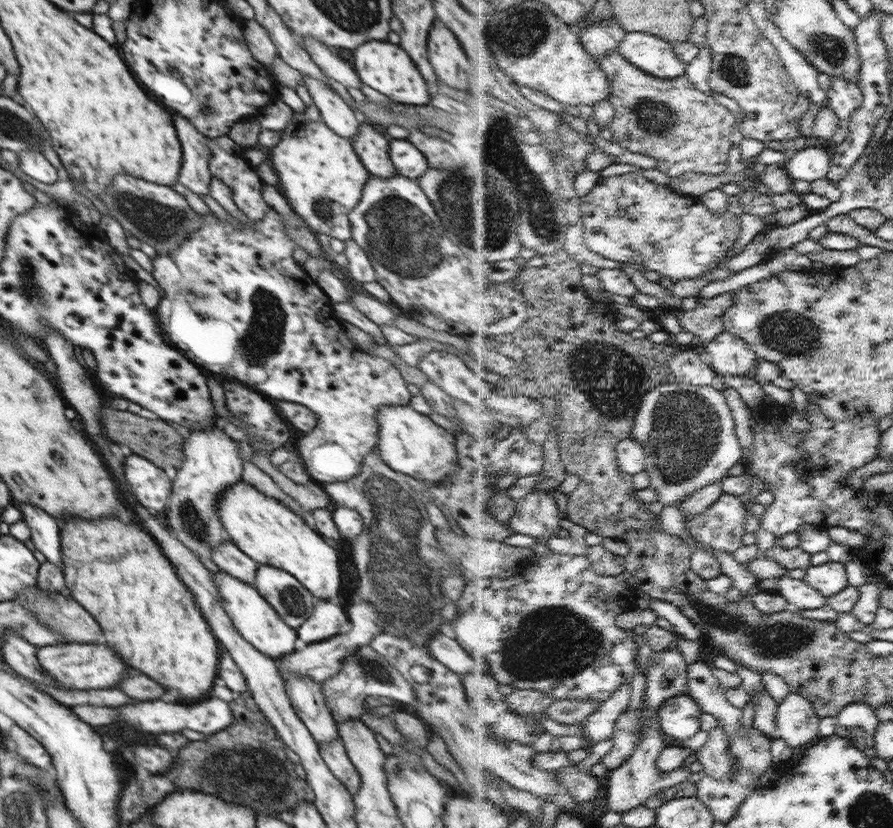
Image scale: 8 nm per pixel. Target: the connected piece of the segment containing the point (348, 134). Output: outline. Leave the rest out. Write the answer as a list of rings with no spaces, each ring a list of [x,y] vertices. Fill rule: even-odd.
[[[302,75],[302,78],[316,108],[320,111],[322,122],[338,136],[348,139],[356,136],[361,123],[356,119],[352,109],[344,103],[342,97],[320,80],[308,75]]]

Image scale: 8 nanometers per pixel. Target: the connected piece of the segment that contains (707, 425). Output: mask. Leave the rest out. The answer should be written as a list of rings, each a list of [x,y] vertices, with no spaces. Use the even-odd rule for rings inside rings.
[[[672,380],[660,385],[646,395],[642,408],[637,416],[637,426],[633,436],[639,440],[648,453],[646,471],[652,477],[651,488],[658,494],[659,502],[665,508],[682,506],[696,492],[706,486],[722,481],[732,470],[732,466],[744,463],[744,450],[736,434],[736,420],[732,408],[723,390],[716,386],[686,385],[685,382]]]

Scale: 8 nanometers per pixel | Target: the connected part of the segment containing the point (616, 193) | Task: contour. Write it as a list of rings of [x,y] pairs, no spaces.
[[[642,174],[606,177],[590,193],[584,196],[580,205],[585,225],[584,239],[596,253],[618,262],[640,263],[648,270],[655,270],[673,281],[698,278],[720,268],[724,261],[734,254],[731,250],[742,236],[743,220],[730,211],[716,214],[710,210],[698,195],[685,195],[674,189],[667,180],[660,182]]]

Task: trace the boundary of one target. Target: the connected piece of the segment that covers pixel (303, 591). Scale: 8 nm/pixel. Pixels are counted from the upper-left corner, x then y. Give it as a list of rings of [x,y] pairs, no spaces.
[[[269,565],[259,566],[252,585],[294,631],[312,614],[317,601],[297,578]]]

